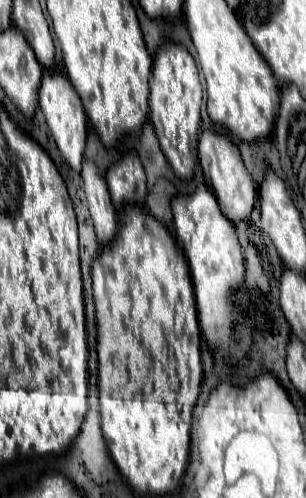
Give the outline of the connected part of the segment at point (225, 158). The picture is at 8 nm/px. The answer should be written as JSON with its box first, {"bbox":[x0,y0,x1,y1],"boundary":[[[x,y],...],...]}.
{"bbox":[199,130,257,224],"boundary":[[[207,130],[199,138],[199,164],[203,168],[203,174],[207,178],[209,188],[213,190],[213,194],[221,206],[223,216],[233,224],[239,220],[247,220],[253,210],[253,204],[257,200],[257,190],[255,190],[255,186],[253,186],[253,182],[241,162],[237,146],[231,144],[225,136]]]}

